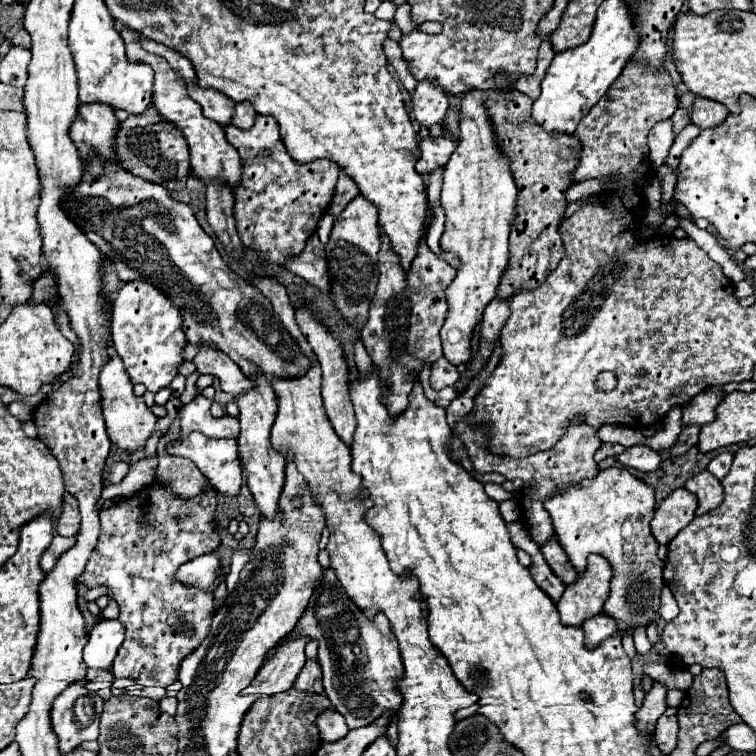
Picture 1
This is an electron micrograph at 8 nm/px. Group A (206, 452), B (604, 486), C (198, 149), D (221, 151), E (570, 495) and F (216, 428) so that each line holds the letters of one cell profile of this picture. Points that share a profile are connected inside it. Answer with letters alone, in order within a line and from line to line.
A
B E
C D
F

